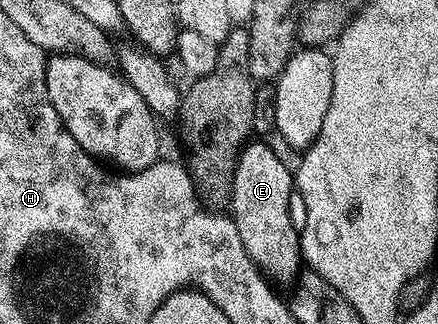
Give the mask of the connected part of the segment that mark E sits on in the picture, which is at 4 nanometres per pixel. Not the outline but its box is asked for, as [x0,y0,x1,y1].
[228,141,304,283]

